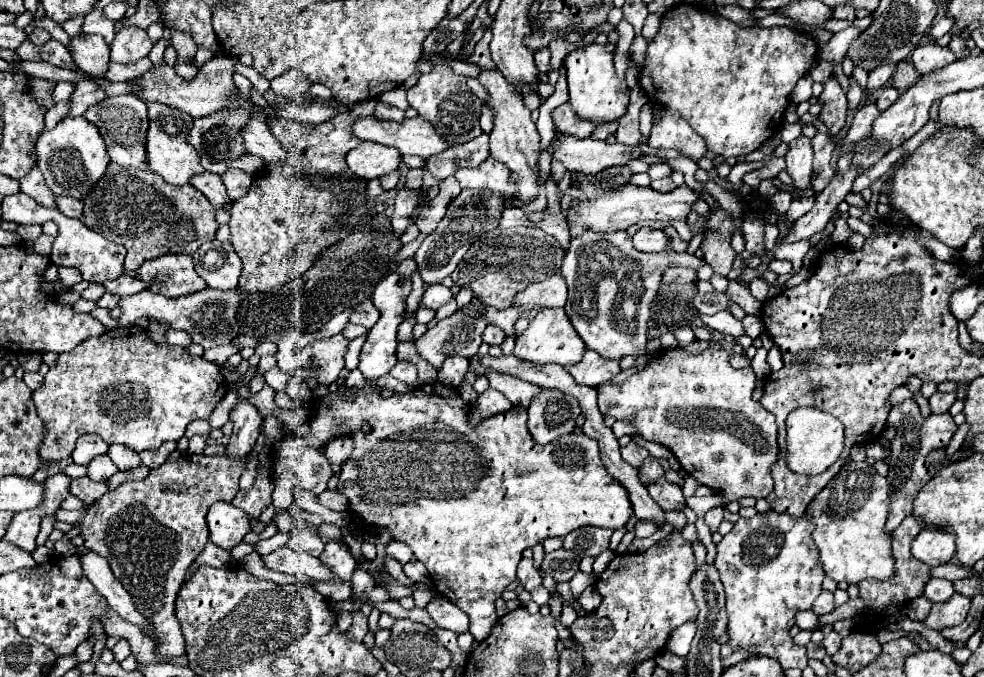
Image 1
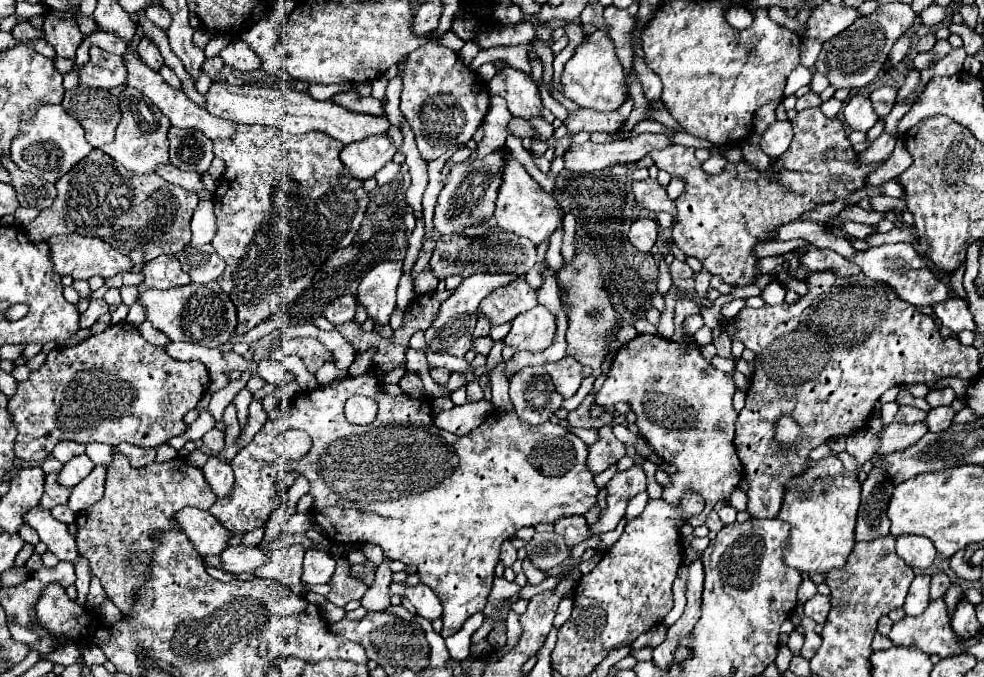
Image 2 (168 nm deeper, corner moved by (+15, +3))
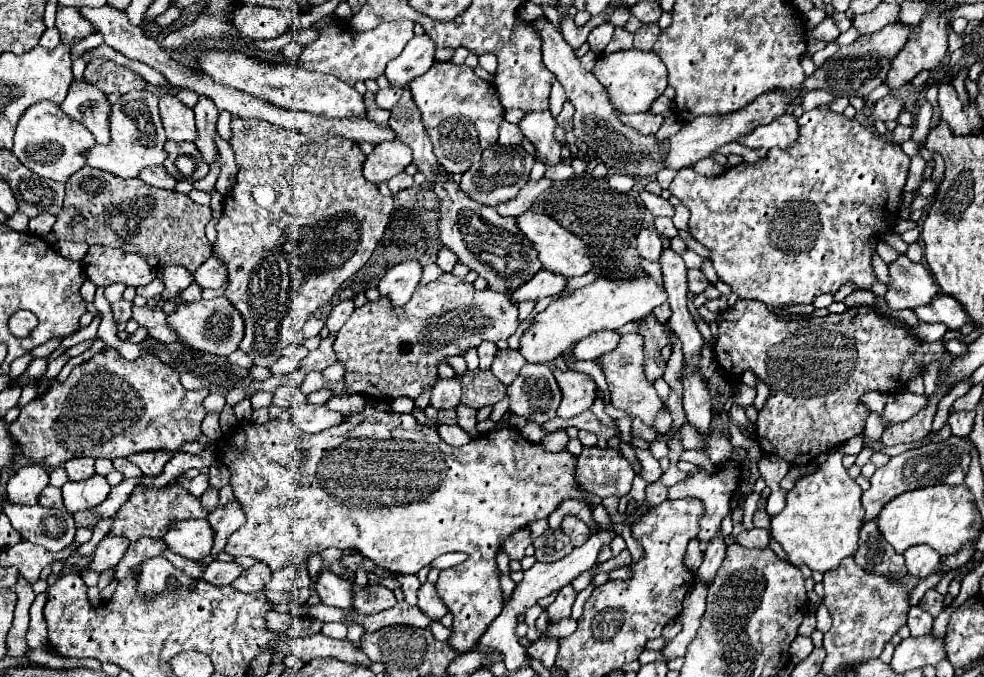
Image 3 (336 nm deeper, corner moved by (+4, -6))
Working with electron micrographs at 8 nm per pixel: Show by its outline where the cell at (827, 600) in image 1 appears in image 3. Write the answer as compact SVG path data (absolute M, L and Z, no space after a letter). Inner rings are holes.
M824 605L818 607L818 611L816 611L816 621L818 621L818 629L820 629L822 633L826 633L828 627L832 625L832 617L830 617L830 613L828 613L828 609L826 609Z

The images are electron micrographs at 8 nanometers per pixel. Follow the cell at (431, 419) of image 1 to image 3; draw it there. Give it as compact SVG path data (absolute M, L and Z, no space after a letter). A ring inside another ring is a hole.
M368 399L368 405L362 413L356 415L348 415L344 417L346 421L326 429L322 433L304 433L300 431L296 425L292 425L290 421L268 421L264 425L254 425L254 423L244 423L244 425L236 425L234 431L230 431L226 437L222 435L216 441L216 449L218 449L218 459L230 469L230 487L234 491L236 501L240 503L244 515L246 515L246 523L228 539L226 545L226 553L230 553L232 557L254 557L260 563L266 563L272 571L290 567L290 565L302 565L308 561L310 553L322 553L328 547L336 547L336 549L354 549L358 553L362 553L366 559L374 561L376 565L382 565L388 571L396 571L396 573L414 573L418 569L422 569L424 565L432 563L438 555L442 553L450 553L450 551L460 551L460 553L468 553L468 559L456 567L444 569L440 571L439 578L435 583L436 590L441 599L446 603L446 607L452 611L454 615L454 633L450 635L448 643L452 643L452 647L460 649L460 651L468 651L472 645L476 645L476 639L480 639L480 635L484 635L484 631L490 627L492 619L496 619L496 615L500 615L502 611L502 591L500 591L500 571L496 567L496 551L500 547L500 541L508 535L512 535L514 531L518 531L520 527L528 525L532 519L542 519L548 517L562 499L566 497L574 497L574 499L582 499L580 491L574 487L576 479L574 479L574 467L576 467L576 457L570 455L568 451L562 453L546 453L540 445L526 441L516 429L494 429L486 435L480 435L476 439L472 439L468 445L462 447L450 447L444 445L438 437L436 427L432 425L422 425L414 419L414 415L400 415L400 413L382 413L376 409L374 399ZM258 431L258 437L256 437ZM258 439L258 441L256 441ZM298 451L306 453L306 461L300 461ZM506 513L506 517L504 517ZM506 519L506 521L504 521Z

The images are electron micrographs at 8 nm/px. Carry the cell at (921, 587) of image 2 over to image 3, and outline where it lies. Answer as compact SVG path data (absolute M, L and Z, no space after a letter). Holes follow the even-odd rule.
M914 605L908 611L908 627L910 627L912 637L928 635L928 633L932 633L932 615L922 611L920 605Z

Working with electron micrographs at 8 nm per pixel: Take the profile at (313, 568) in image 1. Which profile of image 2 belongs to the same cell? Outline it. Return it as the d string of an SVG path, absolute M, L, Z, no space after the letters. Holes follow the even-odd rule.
M231 546L225 548L223 554L223 568L229 572L255 572L259 566L269 562L269 554L265 550L261 550L259 546Z

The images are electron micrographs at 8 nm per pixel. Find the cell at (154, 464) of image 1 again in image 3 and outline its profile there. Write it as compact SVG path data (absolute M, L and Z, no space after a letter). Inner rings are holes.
M144 451L144 453L136 453L136 455L130 455L128 459L138 465L142 469L144 475L148 477L156 477L162 473L164 465L172 459L172 451Z

